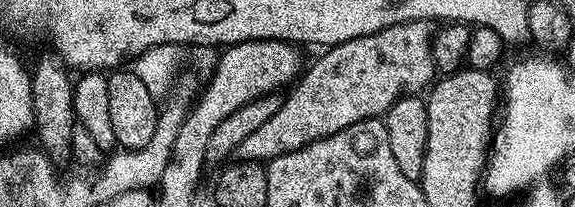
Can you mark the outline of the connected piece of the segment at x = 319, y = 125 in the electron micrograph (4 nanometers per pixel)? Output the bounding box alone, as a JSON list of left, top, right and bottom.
[235,21,434,163]

